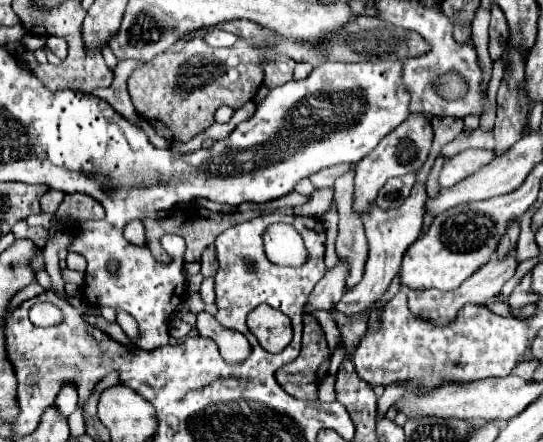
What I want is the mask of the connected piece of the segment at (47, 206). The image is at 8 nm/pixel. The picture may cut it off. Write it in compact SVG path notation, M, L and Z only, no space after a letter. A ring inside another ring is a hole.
M49 189L43 197L41 197L41 213L55 213L55 209L59 207L59 203L63 201L63 195L61 191L55 191L55 189Z

